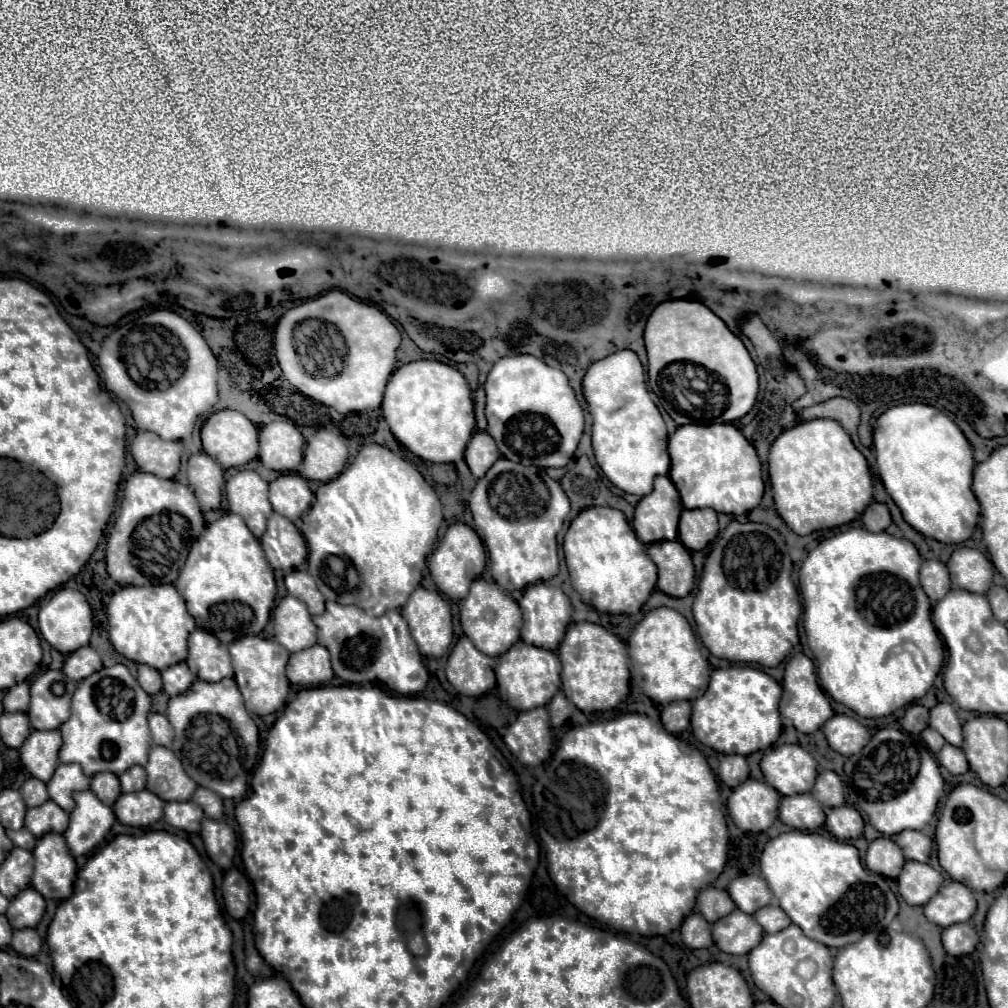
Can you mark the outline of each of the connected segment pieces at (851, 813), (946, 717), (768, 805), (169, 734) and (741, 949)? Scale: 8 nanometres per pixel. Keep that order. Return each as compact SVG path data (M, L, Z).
M839 807L839 809L825 809L827 831L837 837L839 841L859 839L863 835L863 817L855 807Z
M937 703L933 709L931 709L931 721L929 725L939 731L947 743L955 745L955 747L961 747L961 721L957 717L957 711L953 709L953 705L949 703Z
M747 779L739 789L733 789L727 809L741 831L767 831L777 819L779 799L781 795L765 781Z
M151 713L149 715L149 729L151 729L155 745L171 747L171 743L173 743L173 729L171 729L171 723L167 721L165 715Z
M739 909L713 923L711 933L717 947L729 955L745 955L763 939L761 925Z

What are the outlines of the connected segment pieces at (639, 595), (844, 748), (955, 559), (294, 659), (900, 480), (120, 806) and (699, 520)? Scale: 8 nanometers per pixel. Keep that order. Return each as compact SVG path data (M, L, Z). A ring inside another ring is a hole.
M587 507L573 521L563 541L565 563L571 585L581 599L601 613L633 615L645 605L655 589L657 569L647 555L647 545L641 543L629 527L625 515L613 507Z
M833 715L827 725L823 725L823 733L829 741L829 747L841 755L855 755L867 741L871 733L857 719L847 715Z
M955 549L947 567L953 587L965 589L969 593L985 595L993 583L993 563L977 549Z
M313 645L311 649L303 649L299 653L293 653L287 663L287 679L295 685L321 685L321 683L333 679L329 651L323 645Z
M923 403L891 407L877 419L873 447L879 477L915 531L941 543L963 543L973 535L979 521L979 501L971 491L973 449L947 415Z
M143 789L139 793L123 793L113 809L117 819L129 827L149 827L163 817L165 801Z
M685 509L679 519L679 541L689 551L699 551L717 537L717 513L713 509Z

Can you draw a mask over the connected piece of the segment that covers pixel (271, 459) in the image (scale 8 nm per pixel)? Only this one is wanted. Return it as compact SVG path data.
M273 421L261 427L259 431L261 449L259 449L259 461L263 453L263 465L273 471L295 471L297 465L303 459L303 435L297 431L297 427L289 421Z

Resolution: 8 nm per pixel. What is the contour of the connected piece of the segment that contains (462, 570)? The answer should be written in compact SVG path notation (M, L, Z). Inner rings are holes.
M453 523L443 541L437 545L437 549L431 553L431 559L427 561L431 577L441 593L449 595L451 599L465 599L469 593L469 585L473 579L477 579L485 569L485 547L479 539L479 535L465 523Z

